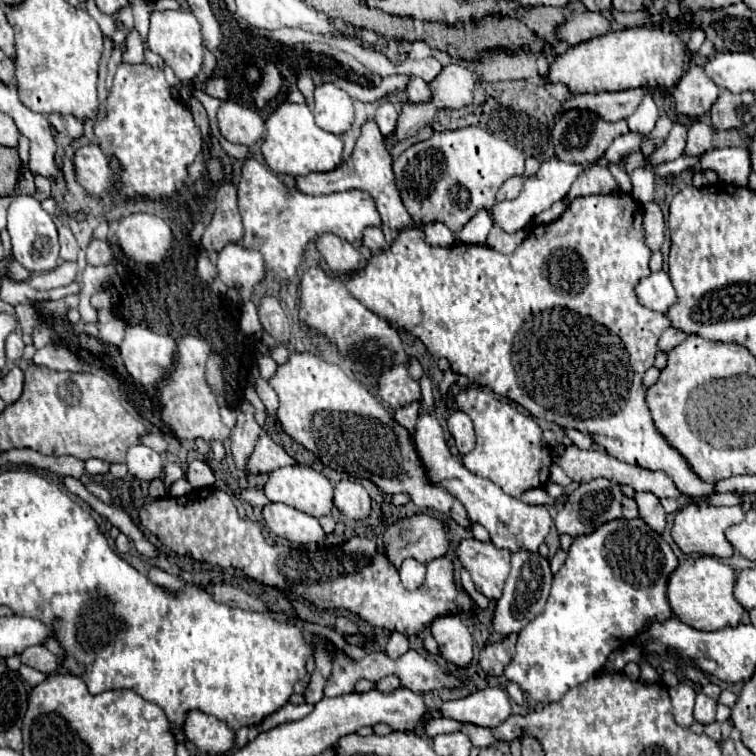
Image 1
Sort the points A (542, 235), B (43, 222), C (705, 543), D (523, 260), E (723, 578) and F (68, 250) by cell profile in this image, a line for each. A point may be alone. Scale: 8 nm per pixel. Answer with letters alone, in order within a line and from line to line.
A D
B
C
E
F

